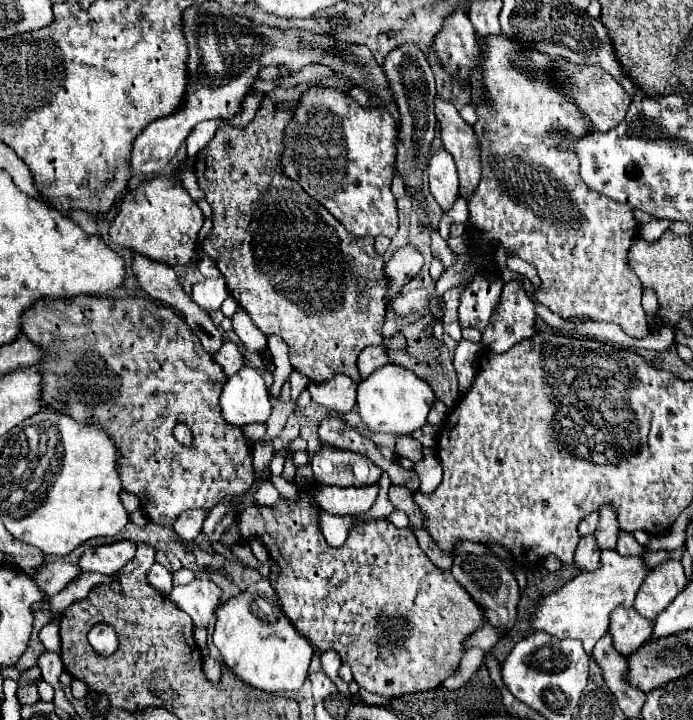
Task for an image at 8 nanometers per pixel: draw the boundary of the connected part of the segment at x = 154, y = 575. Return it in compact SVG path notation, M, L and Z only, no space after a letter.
M154 563L152 569L150 569L150 573L148 573L148 583L154 589L158 589L160 593L168 595L170 589L172 589L172 571L166 569L166 567L162 567L160 563Z

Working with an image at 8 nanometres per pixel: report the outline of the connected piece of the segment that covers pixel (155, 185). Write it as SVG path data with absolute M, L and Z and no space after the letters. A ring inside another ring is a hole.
M156 175L138 185L136 191L126 195L110 227L110 241L114 245L136 251L152 261L166 261L168 265L190 263L198 243L198 233L204 225L204 215L196 201L180 185L180 175Z

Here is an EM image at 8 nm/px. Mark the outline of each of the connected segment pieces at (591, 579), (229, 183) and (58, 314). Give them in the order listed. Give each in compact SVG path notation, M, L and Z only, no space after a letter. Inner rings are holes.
M608 549L600 555L600 567L594 573L578 573L572 581L568 581L556 593L544 597L538 605L534 605L532 627L534 631L550 633L558 639L578 639L584 645L584 651L590 655L598 639L608 631L608 615L618 607L634 605L634 597L638 587L650 573L644 557L622 557L618 551Z
M264 97L260 109L256 111L256 117L246 125L246 127L230 127L230 125L224 125L216 131L214 139L208 143L208 147L204 147L196 161L194 161L194 173L198 177L198 185L200 189L204 191L206 195L206 201L210 203L212 207L212 219L214 219L214 229L210 233L210 237L206 237L204 241L200 241L198 249L196 249L196 257L190 265L198 265L198 261L202 259L202 253L208 255L216 267L220 269L220 273L224 275L226 279L226 285L228 285L228 291L230 295L238 301L238 305L242 309L246 309L246 313L250 315L250 319L254 321L254 325L266 333L266 335L278 335L282 337L288 347L290 347L290 363L294 369L298 369L302 375L306 375L310 381L314 383L324 383L324 381L330 381L334 375L338 373L344 373L348 377L352 377L356 383L360 381L358 377L358 369L356 369L356 359L360 355L360 351L368 345L380 345L384 341L382 337L382 323L384 323L384 317L386 317L386 307L388 307L388 289L386 289L386 275L382 273L382 265L384 265L384 259L376 253L374 249L374 237L354 237L350 235L338 221L332 213L328 213L318 201L314 201L298 183L294 183L294 179L286 177L282 173L282 153L284 153L284 127L290 123L292 119L292 111L288 109L280 109L278 105L274 105L268 97ZM226 141L232 145L230 149L226 149Z
M70 297L70 299L42 299L38 303L34 303L24 315L22 315L22 331L26 337L30 337L30 341L40 347L46 357L38 363L40 365L40 373L42 373L42 395L40 395L40 403L44 409L50 411L58 411L58 413L66 413L68 417L72 417L74 421L78 421L80 425L98 425L102 427L108 437L112 437L116 449L118 449L118 475L120 475L120 483L122 487L136 495L140 499L140 511L144 513L144 517L156 525L166 525L172 527L176 523L176 519L180 517L182 511L188 509L212 509L214 505L218 505L220 501L224 501L226 497L236 497L246 493L254 483L256 483L256 473L252 467L252 451L248 447L248 441L244 437L242 427L230 425L226 421L222 421L222 409L218 405L220 401L220 393L222 393L222 385L226 385L228 377L224 375L222 367L202 349L202 345L198 343L198 337L194 337L192 329L184 323L184 319L168 305L158 305L158 301L154 299L144 299L144 297L124 297L124 299L114 299L114 297ZM70 309L80 309L82 319L80 323L70 321L68 311ZM182 421L190 427L192 431L192 445L180 445L176 443L172 429L174 425Z

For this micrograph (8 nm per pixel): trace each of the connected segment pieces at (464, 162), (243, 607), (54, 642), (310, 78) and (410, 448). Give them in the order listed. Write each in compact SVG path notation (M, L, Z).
M436 97L436 119L442 131L442 143L448 153L452 153L458 177L460 177L460 193L472 195L482 177L480 167L480 149L478 139L474 139L474 127L464 123L460 113L452 103L444 103Z
M260 579L240 595L220 605L216 611L212 641L220 651L222 663L232 669L234 675L238 675L244 683L268 693L298 691L306 681L314 651L310 641L302 637L284 615L278 595L268 579Z
M50 623L40 631L40 641L42 645L52 651L52 653L60 653L60 633L58 633L58 623Z
M314 64L308 65L300 71L290 73L288 77L280 77L278 87L288 89L299 84L312 84L316 80L331 79L335 73L325 65Z
M400 435L396 439L396 455L408 457L410 461L416 463L422 459L422 445L412 435Z

